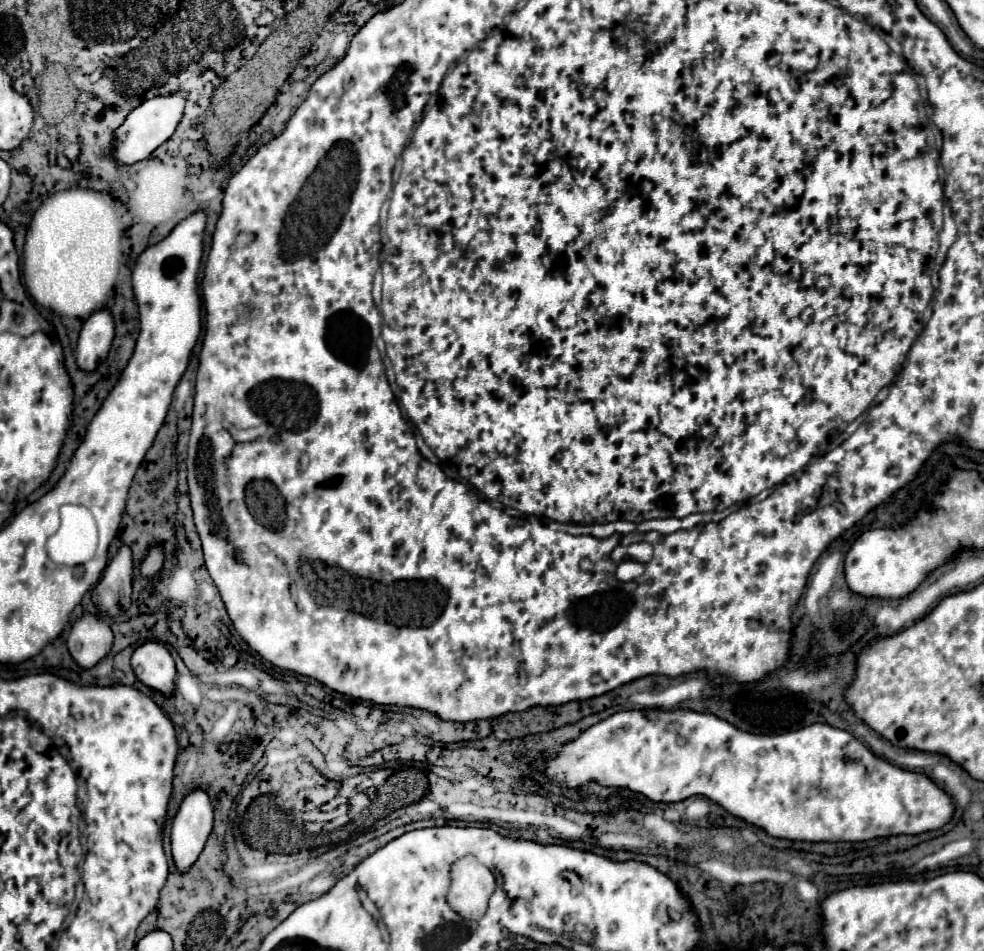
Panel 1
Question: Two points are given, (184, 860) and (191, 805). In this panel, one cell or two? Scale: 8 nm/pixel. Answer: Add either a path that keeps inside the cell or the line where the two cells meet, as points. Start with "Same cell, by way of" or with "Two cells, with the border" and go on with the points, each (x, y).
Same cell, by way of (189, 833)

